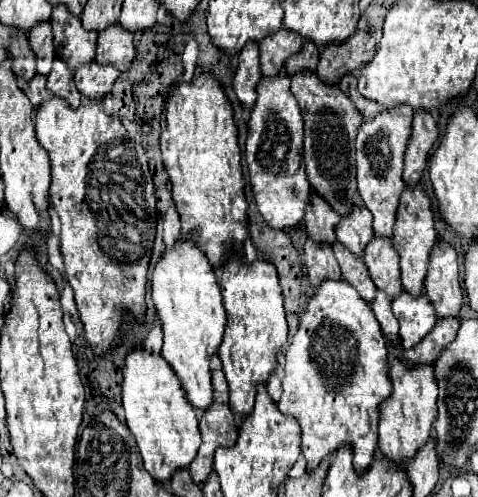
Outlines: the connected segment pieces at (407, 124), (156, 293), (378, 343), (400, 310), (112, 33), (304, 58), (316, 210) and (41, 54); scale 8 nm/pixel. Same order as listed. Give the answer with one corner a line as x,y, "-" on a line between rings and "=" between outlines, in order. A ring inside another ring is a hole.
397,105
397,109
383,109
373,119
365,119
359,127
355,139
355,165
357,165
357,191
365,203
365,207
373,213
373,231
381,237
391,237
395,211
399,205
399,197
403,193
403,155
407,147
407,137
411,133
413,109
407,105
=
179,237
173,247
165,249
159,257
159,261
153,267
153,277
151,277
151,287
153,287
153,305
157,309
157,315
163,325
163,351
161,355
169,361
177,377
181,379
181,385
185,387
189,395
189,403
197,409
205,409
213,401
213,387
211,387
211,371
209,371
209,361
211,355
217,351
221,345
223,329
227,323
227,311
223,307
223,297
221,297
221,287
217,283
217,271
211,267
209,259
201,249
197,247
195,241
=
339,279
339,281
321,281
321,285
315,287
315,295
309,297
307,301
307,311
303,313
301,317
301,323
299,323
299,329
297,333
293,335
291,339
291,345
285,349
285,357
287,357
287,363
285,363
285,375
283,375
283,393
281,393
281,399
279,399
279,409
283,413
289,413
293,417
297,417
297,421
301,423
301,433
303,433
303,441
301,441
301,449
303,449
303,455
307,457
307,469
315,469
319,465
319,461
333,453
339,445
351,445
355,455
353,455
353,467
357,469
357,473
363,473
371,461
373,461
373,455
375,455
375,449
377,449
377,425
379,425
379,403
383,399
389,397
391,393
391,381
387,377
387,343
385,343
385,337
381,333
381,327
377,323
377,319
373,317
373,311
369,307
369,303
365,303
365,299
353,289
353,285
349,285
345,279
=
403,291
397,295
397,299
393,299
391,305
393,305
393,315
401,325
399,335
403,339
405,349
417,345
433,329
435,309
425,291
421,291
421,295
417,297
=
111,25
109,29
99,33
95,55
99,63
113,63
119,71
127,71
133,57
135,57
133,33
121,29
121,25
=
305,39
301,53
287,59
287,71
289,71
289,75
293,75
293,73
297,73
297,69
299,71
301,69
317,69
317,61
319,61
319,45
=
311,191
309,197
309,209
305,211
305,227
311,239
315,241
327,241
333,243
335,237
335,225
341,217
333,211
333,207
315,191
=
41,21
41,25
35,25
29,31
29,41
31,41
31,47
33,47
37,59
41,61
41,65
43,65
43,61
53,61
55,59
53,31
51,31
49,21

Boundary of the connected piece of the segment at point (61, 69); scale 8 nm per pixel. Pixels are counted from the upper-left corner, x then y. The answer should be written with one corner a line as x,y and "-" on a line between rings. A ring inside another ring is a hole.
57,57
53,61
53,69
49,73
47,89
57,97
67,99
73,109
81,105
81,93
77,93
75,81
73,81
73,71
69,69
69,65
65,65
65,61
61,61
61,57

